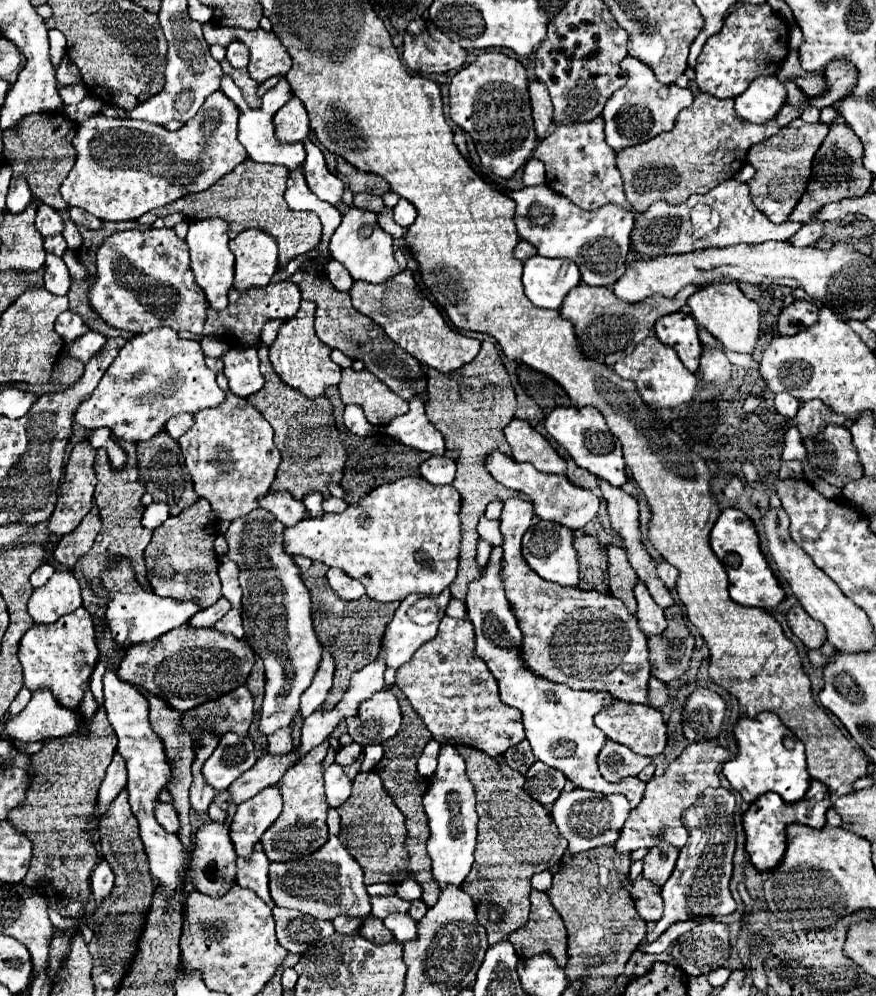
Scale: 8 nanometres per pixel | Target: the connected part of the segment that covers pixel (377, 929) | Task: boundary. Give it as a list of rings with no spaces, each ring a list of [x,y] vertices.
[[[368,916],[368,918],[362,922],[358,934],[364,936],[366,940],[372,940],[374,944],[388,944],[388,942],[394,938],[392,932],[386,930],[386,926],[382,924],[382,920],[378,920],[378,918],[374,918],[374,916]]]

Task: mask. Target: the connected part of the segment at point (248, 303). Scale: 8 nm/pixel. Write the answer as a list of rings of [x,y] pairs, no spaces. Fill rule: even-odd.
[[[282,278],[278,282],[272,282],[264,288],[250,288],[246,292],[238,292],[238,290],[230,290],[230,306],[222,312],[210,310],[208,312],[208,322],[204,326],[204,332],[200,336],[196,336],[196,340],[200,342],[204,336],[222,336],[225,331],[232,329],[234,335],[241,345],[255,346],[260,338],[260,330],[264,326],[266,320],[270,318],[282,318],[282,320],[290,320],[296,316],[298,308],[300,308],[300,290],[296,284],[292,284],[290,280]]]

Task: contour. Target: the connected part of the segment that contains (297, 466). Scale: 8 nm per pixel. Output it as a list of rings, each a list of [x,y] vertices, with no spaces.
[[[266,344],[258,348],[258,358],[260,358],[260,370],[266,384],[262,390],[250,396],[248,402],[256,410],[260,410],[262,416],[274,428],[274,444],[282,454],[278,474],[270,490],[286,490],[294,494],[294,498],[298,500],[302,500],[310,490],[320,492],[324,498],[330,498],[328,484],[332,482],[340,484],[344,476],[344,464],[346,464],[346,450],[338,438],[330,400],[326,396],[308,400],[298,390],[292,390],[290,386],[286,386],[272,370]]]

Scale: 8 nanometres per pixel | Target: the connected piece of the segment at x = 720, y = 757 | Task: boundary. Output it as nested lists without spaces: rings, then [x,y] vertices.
[[[692,742],[688,744],[682,754],[668,766],[668,770],[662,776],[654,776],[644,790],[642,802],[630,810],[628,820],[622,828],[620,838],[616,840],[614,848],[618,854],[628,854],[638,848],[650,848],[656,844],[656,838],[664,838],[676,848],[682,848],[688,840],[688,832],[682,826],[682,810],[690,808],[704,788],[718,788],[718,768],[722,762],[728,762],[732,754],[714,744],[714,742]]]

